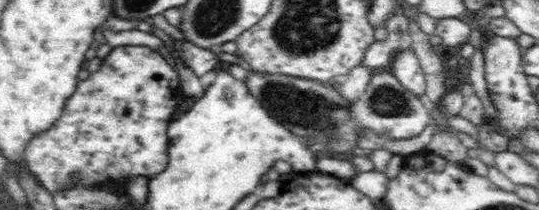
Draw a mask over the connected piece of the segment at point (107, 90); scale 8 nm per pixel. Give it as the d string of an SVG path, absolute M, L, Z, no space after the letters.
M118 46L102 63L100 71L78 83L74 95L66 101L62 115L46 131L35 133L25 145L22 157L28 170L53 193L66 183L70 174L79 174L80 182L106 183L126 181L132 176L154 175L164 171L168 161L167 125L182 98L180 74L160 51L146 46Z

